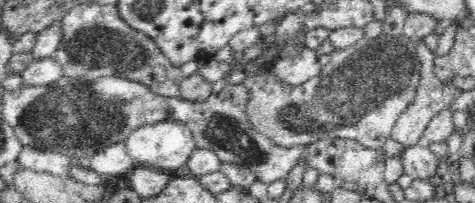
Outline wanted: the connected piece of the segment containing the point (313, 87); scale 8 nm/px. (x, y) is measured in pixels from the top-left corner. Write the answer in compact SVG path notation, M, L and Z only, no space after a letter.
M381 33L378 37L361 38L347 49L333 50L331 61L322 67L321 73L301 85L292 85L282 81L274 73L274 57L270 65L259 70L257 75L245 77L243 85L247 87L247 122L253 130L265 135L278 147L291 148L307 146L326 138L341 137L353 139L369 149L381 149L385 139L390 138L392 127L405 109L414 103L417 86L421 81L421 59L416 44L404 34L391 37Z

